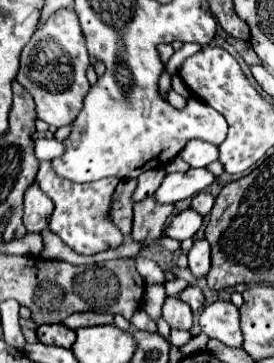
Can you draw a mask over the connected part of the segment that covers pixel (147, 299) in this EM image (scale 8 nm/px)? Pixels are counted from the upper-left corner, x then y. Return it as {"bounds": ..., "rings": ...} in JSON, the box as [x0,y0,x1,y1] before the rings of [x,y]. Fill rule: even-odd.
{"bounds":[143,285,166,322],"rings":[[[146,285],[143,308],[155,322],[162,316],[162,306],[166,298],[164,285]]]}

